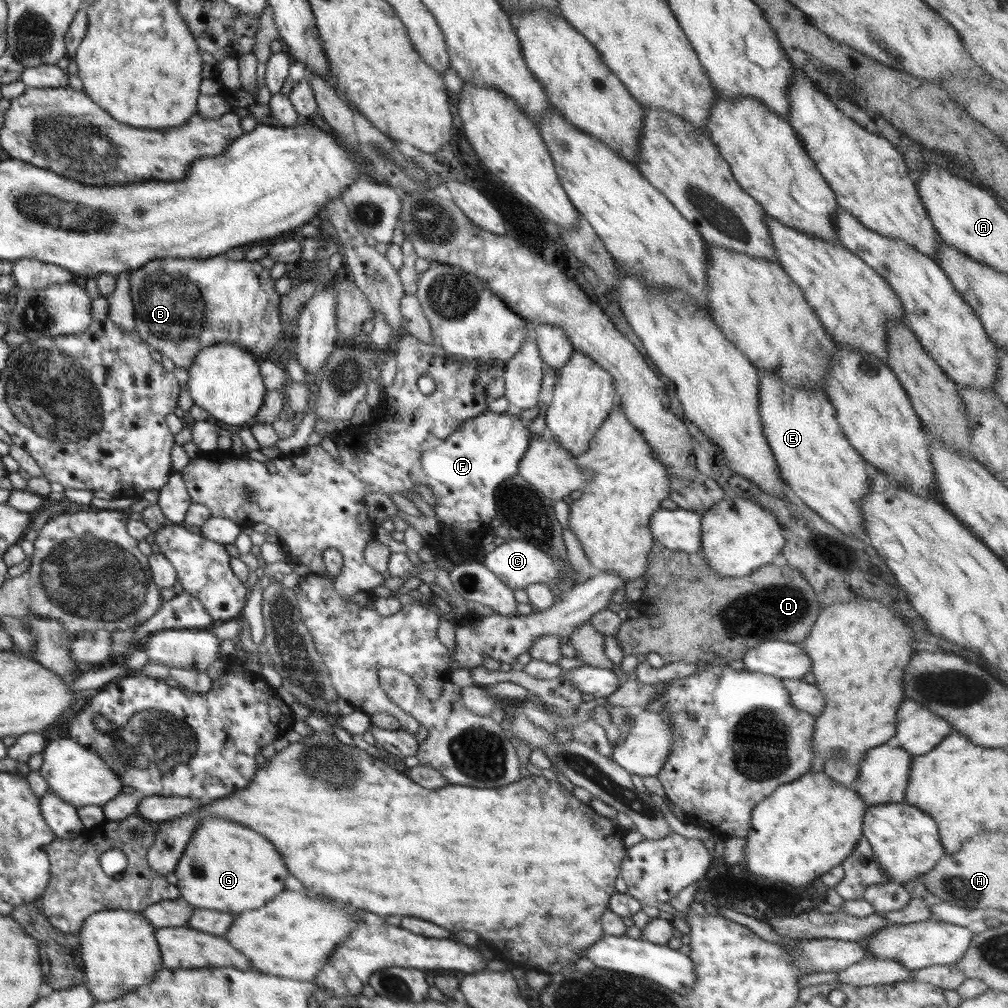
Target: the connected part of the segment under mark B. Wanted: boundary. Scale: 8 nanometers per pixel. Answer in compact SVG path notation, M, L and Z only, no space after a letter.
M223 254L208 258L208 260L166 260L166 258L151 260L130 276L130 289L132 290L134 308L136 309L136 332L143 341L149 343L150 350L158 350L162 357L168 357L176 366L182 366L185 369L194 362L198 352L212 345L220 343L233 344L254 356L263 356L272 350L273 344L276 344L278 340L282 340L282 338L290 339L290 330L280 320L279 312L281 310L279 310L279 304L282 295L278 295L278 292L276 292L276 281L272 280L270 270L262 267L260 261L230 260Z

